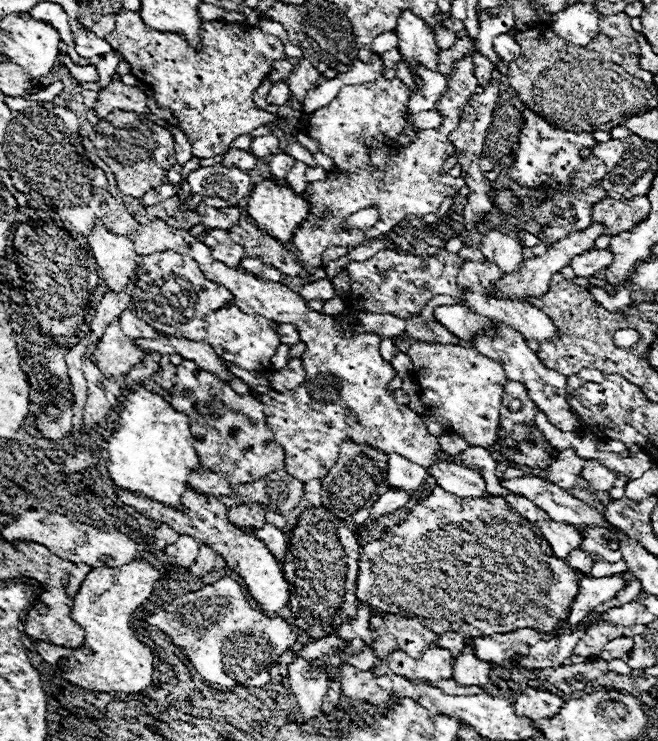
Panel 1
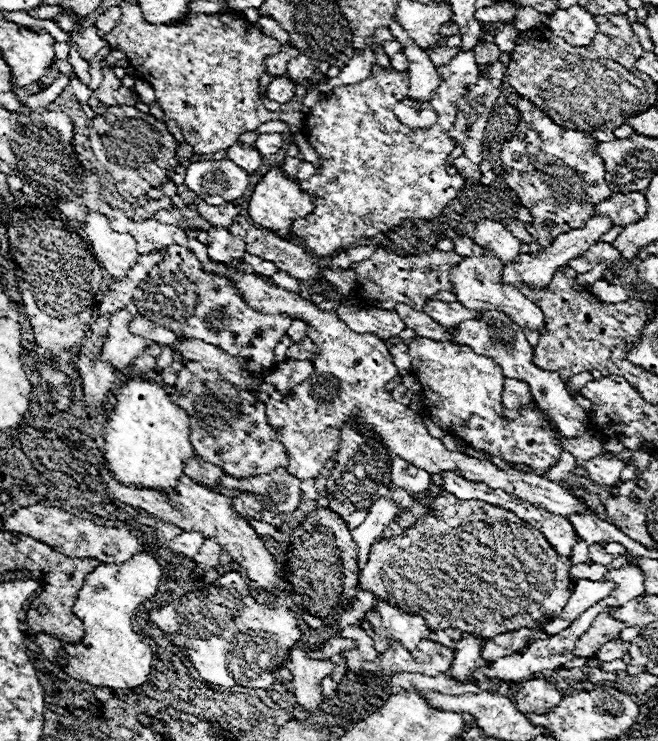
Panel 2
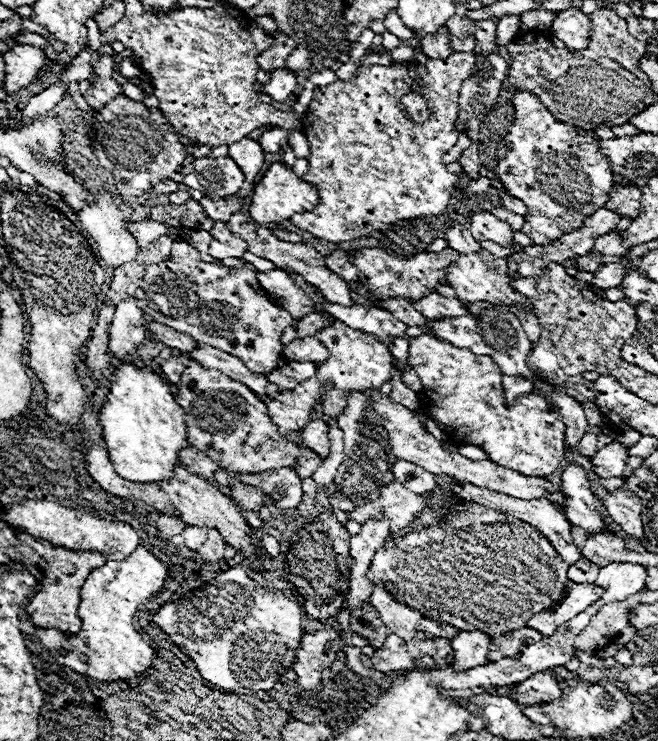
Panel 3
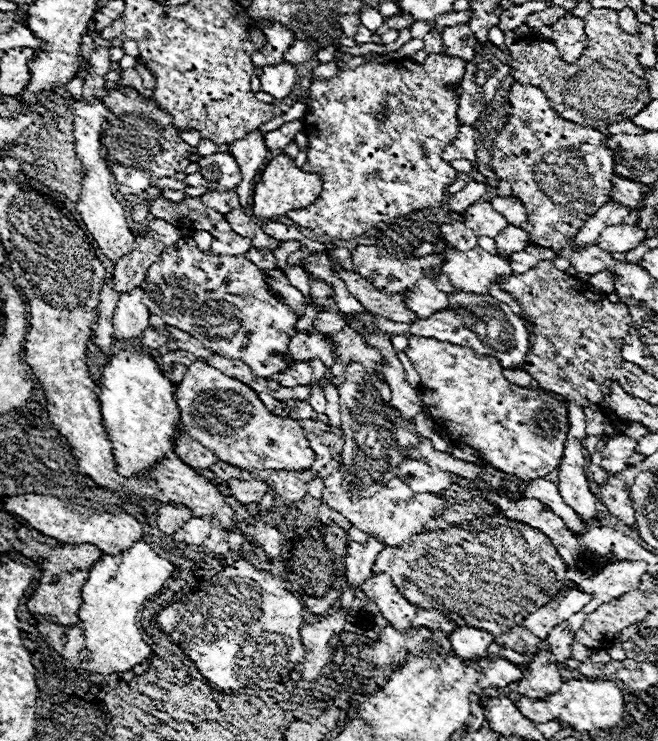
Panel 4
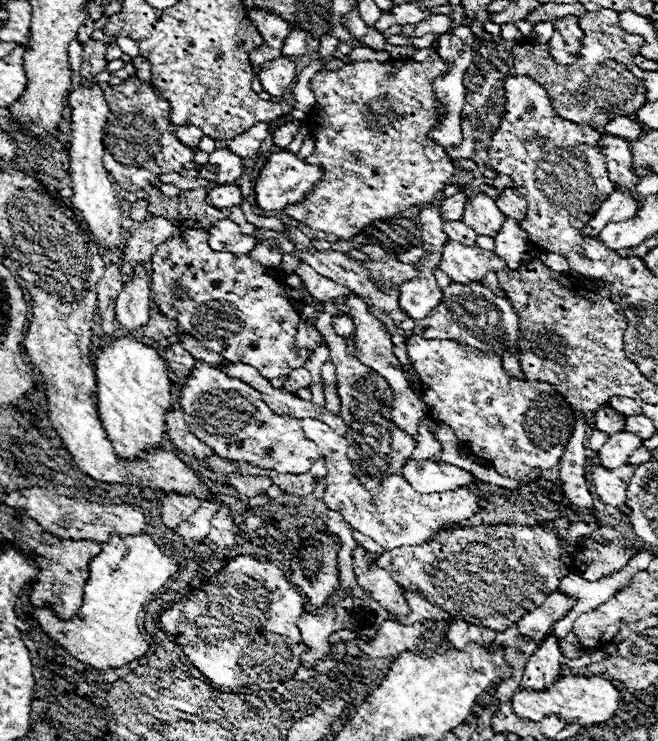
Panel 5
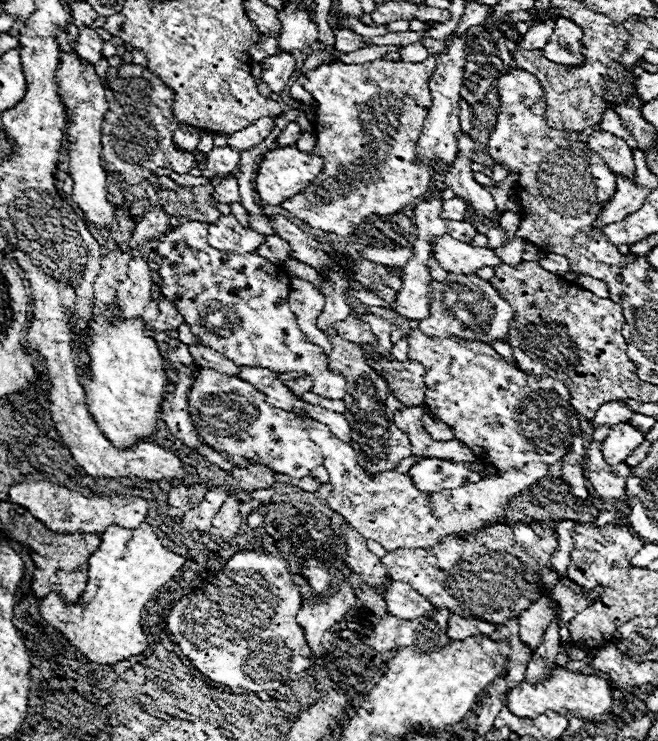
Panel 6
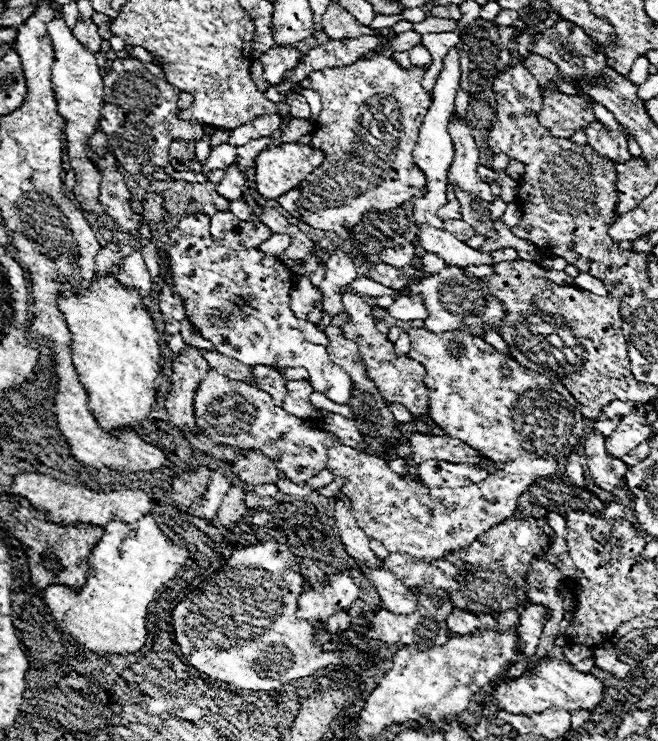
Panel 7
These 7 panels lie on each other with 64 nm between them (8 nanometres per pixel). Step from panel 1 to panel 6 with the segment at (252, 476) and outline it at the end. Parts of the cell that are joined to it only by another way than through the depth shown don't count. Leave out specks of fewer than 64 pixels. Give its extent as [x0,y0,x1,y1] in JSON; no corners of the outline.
[188,368,324,478]

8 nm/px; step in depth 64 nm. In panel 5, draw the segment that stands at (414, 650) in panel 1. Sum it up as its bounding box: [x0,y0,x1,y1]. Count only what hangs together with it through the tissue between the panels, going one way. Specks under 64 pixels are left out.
[352,542,408,616]

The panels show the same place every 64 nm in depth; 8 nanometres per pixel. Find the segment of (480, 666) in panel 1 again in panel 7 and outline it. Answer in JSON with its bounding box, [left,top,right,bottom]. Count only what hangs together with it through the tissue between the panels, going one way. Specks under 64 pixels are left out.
[448,610,496,634]

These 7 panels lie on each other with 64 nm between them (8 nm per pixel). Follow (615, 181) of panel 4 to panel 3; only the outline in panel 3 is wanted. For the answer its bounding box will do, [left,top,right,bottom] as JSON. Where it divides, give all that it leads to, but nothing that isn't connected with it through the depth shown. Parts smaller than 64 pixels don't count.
[606,186,642,218]

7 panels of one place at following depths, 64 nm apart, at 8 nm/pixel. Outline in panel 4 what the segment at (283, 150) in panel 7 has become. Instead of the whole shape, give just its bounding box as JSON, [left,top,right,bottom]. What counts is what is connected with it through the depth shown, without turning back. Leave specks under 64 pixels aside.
[252,154,320,220]

